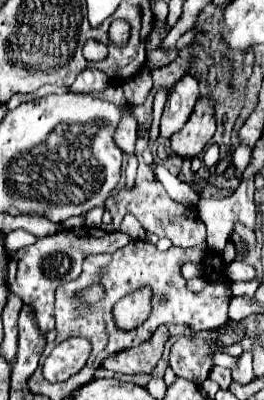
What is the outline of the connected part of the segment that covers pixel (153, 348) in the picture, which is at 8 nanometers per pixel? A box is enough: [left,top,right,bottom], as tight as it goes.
[103,327,169,373]

